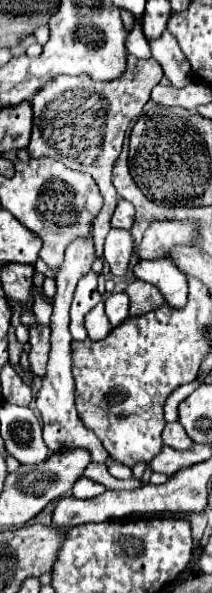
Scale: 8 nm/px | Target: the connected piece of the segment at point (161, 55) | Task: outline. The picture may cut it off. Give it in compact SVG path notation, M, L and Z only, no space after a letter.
M164 31L160 39L148 39L148 45L152 49L152 57L162 65L164 75L174 87L186 87L192 81L190 63L186 61L170 31Z

